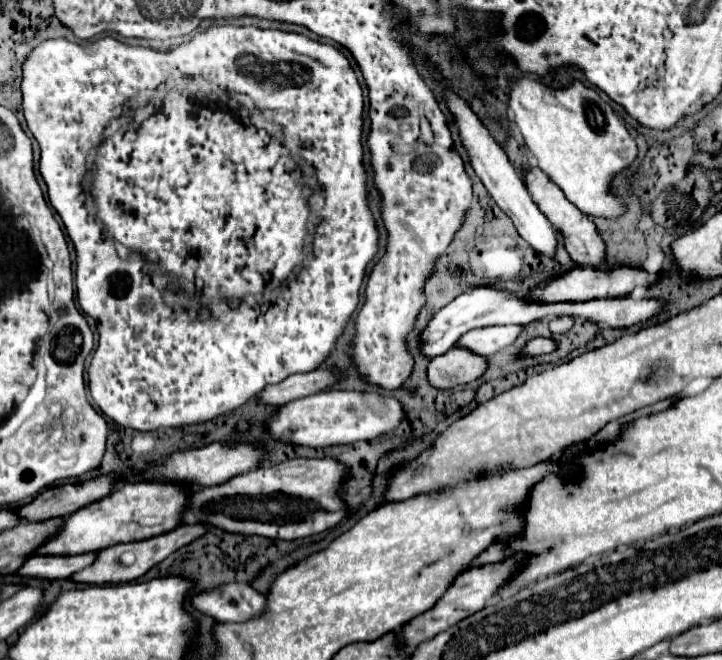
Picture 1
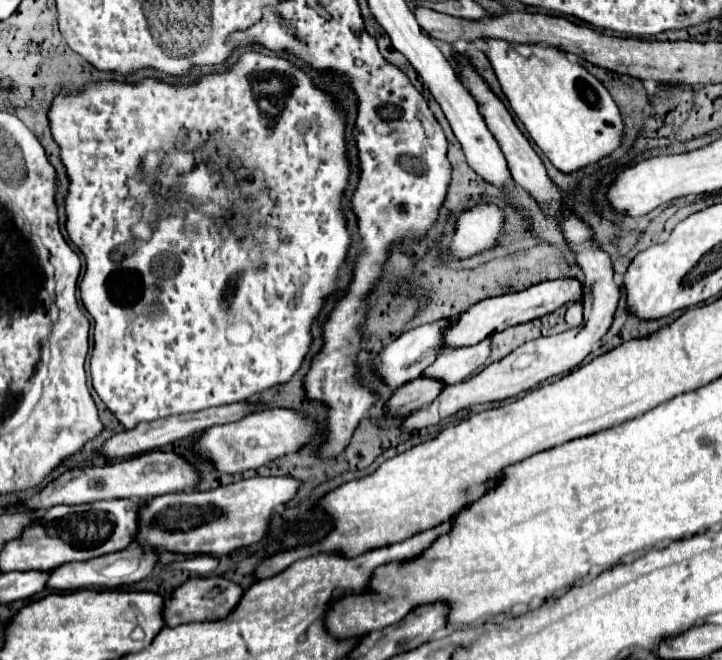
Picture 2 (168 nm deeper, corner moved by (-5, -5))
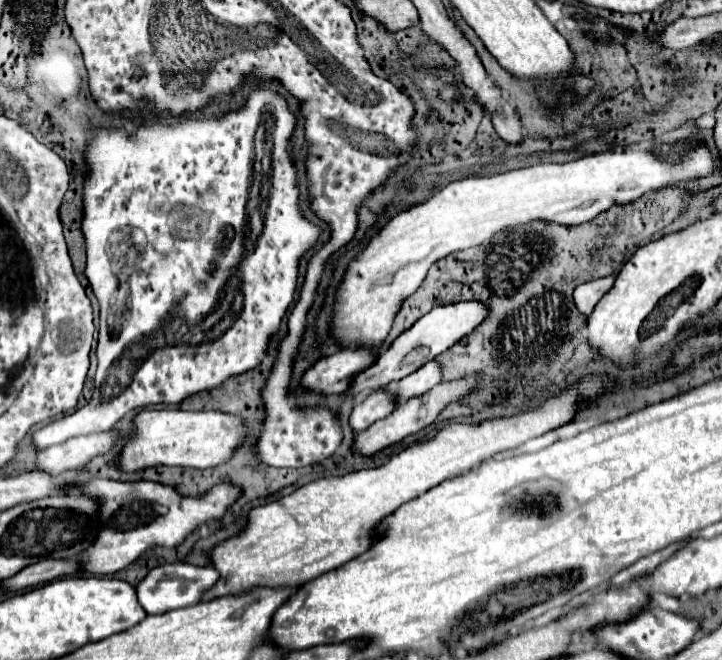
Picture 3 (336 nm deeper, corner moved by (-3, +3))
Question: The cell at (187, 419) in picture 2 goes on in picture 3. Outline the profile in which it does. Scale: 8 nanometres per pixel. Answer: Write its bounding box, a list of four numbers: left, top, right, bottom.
[34,433,122,477]

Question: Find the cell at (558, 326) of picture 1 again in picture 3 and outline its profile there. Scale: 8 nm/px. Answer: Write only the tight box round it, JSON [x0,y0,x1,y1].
[574,275,614,315]

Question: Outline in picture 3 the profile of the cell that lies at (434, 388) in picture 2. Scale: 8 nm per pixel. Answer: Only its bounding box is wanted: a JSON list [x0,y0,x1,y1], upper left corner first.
[350,389,394,431]

